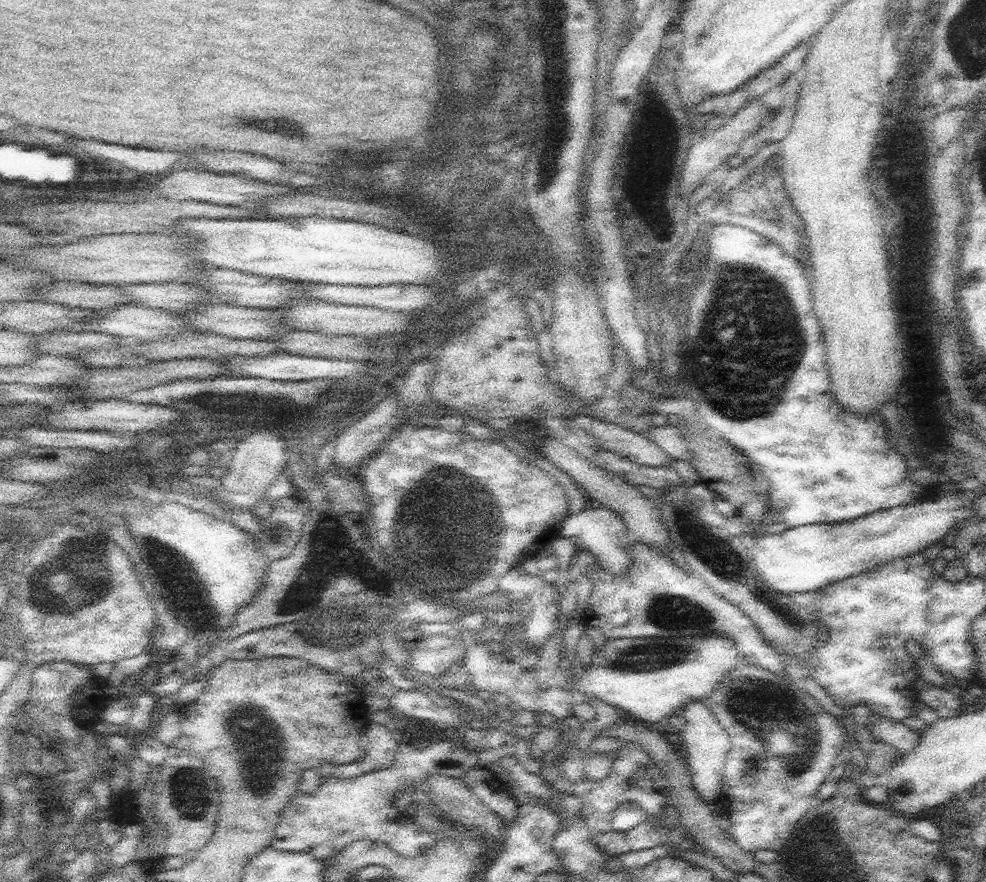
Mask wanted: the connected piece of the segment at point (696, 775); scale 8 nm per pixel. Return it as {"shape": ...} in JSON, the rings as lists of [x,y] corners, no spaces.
{"shape":[[[689,702],[683,706],[683,710],[679,714],[685,720],[685,726],[679,734],[679,740],[681,740],[681,748],[685,752],[685,760],[689,764],[689,774],[691,774],[695,792],[699,794],[699,798],[705,804],[713,804],[715,800],[719,800],[721,780],[723,780],[723,772],[725,772],[725,760],[727,760],[731,742],[729,742],[729,734],[723,732],[723,728],[719,726],[719,722],[715,720],[715,716],[711,714],[711,710],[705,704],[707,702]]]}

